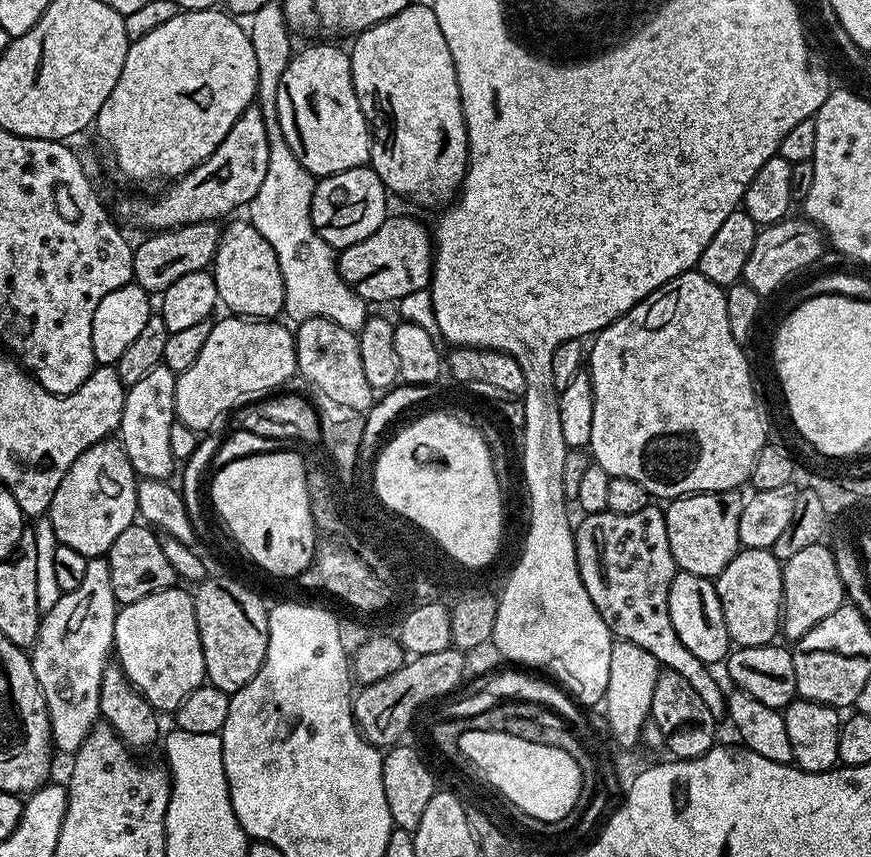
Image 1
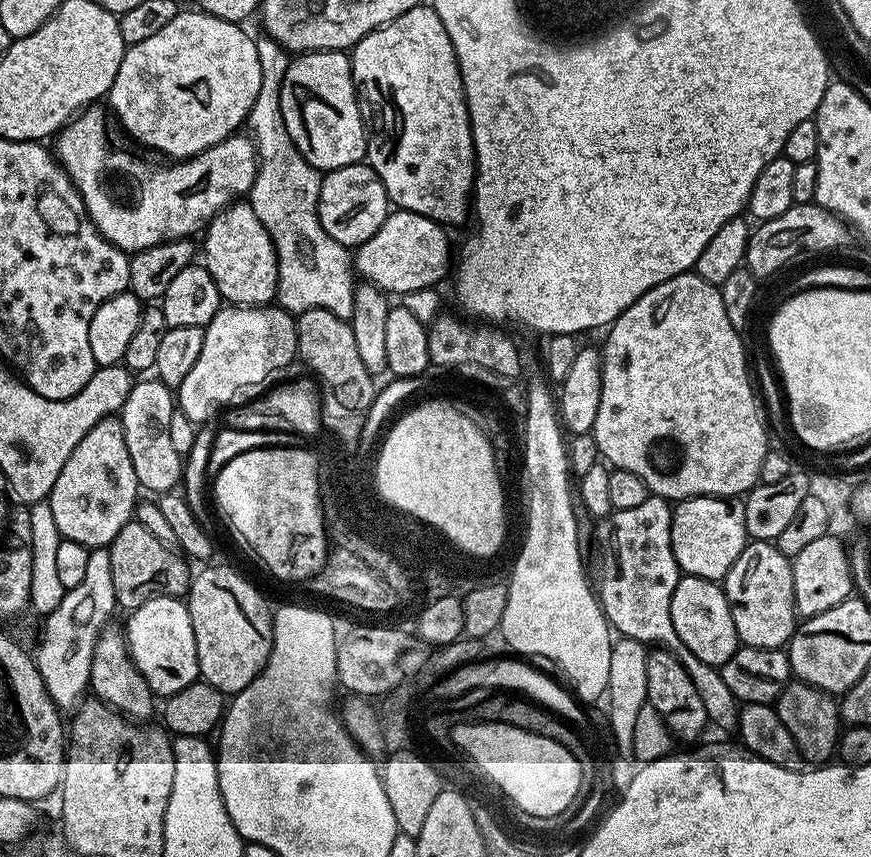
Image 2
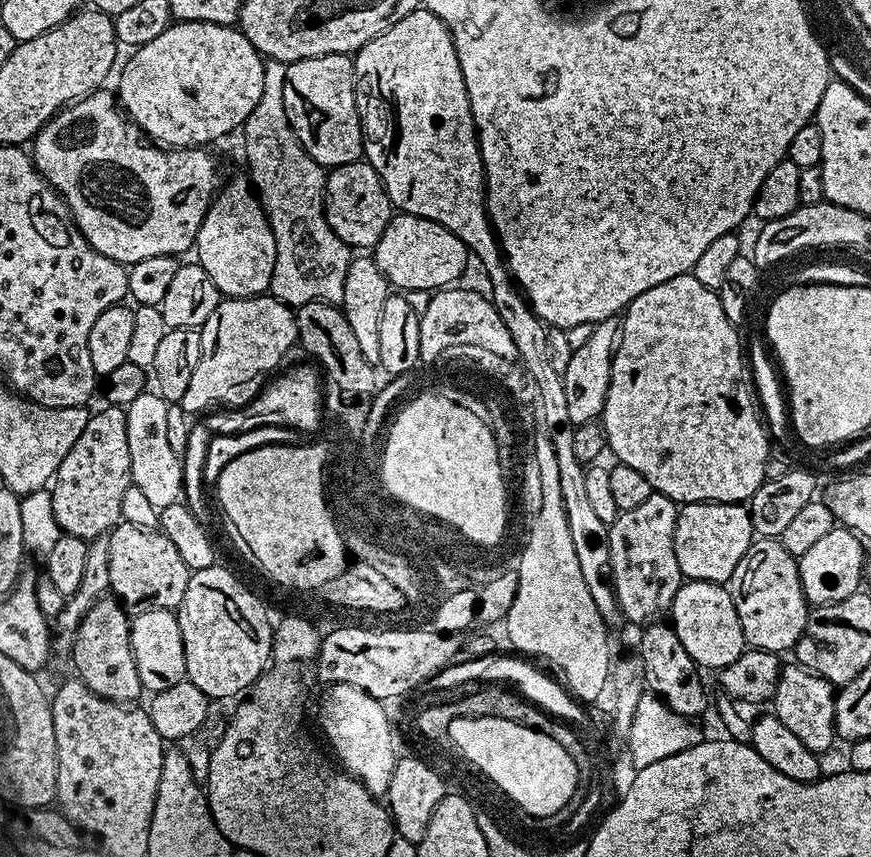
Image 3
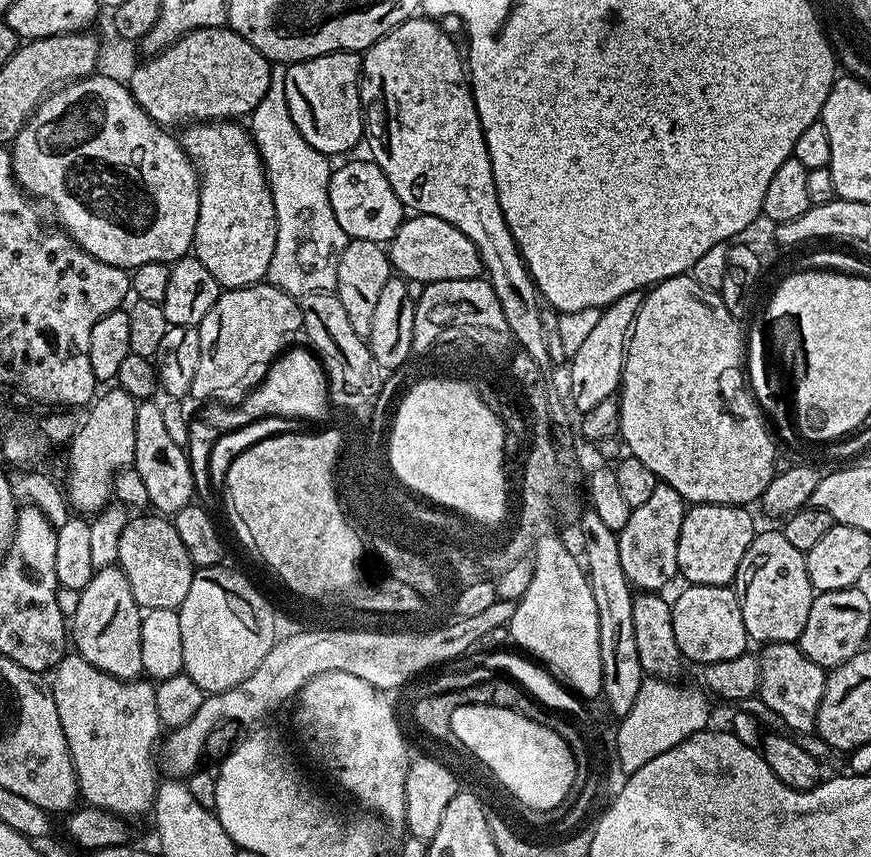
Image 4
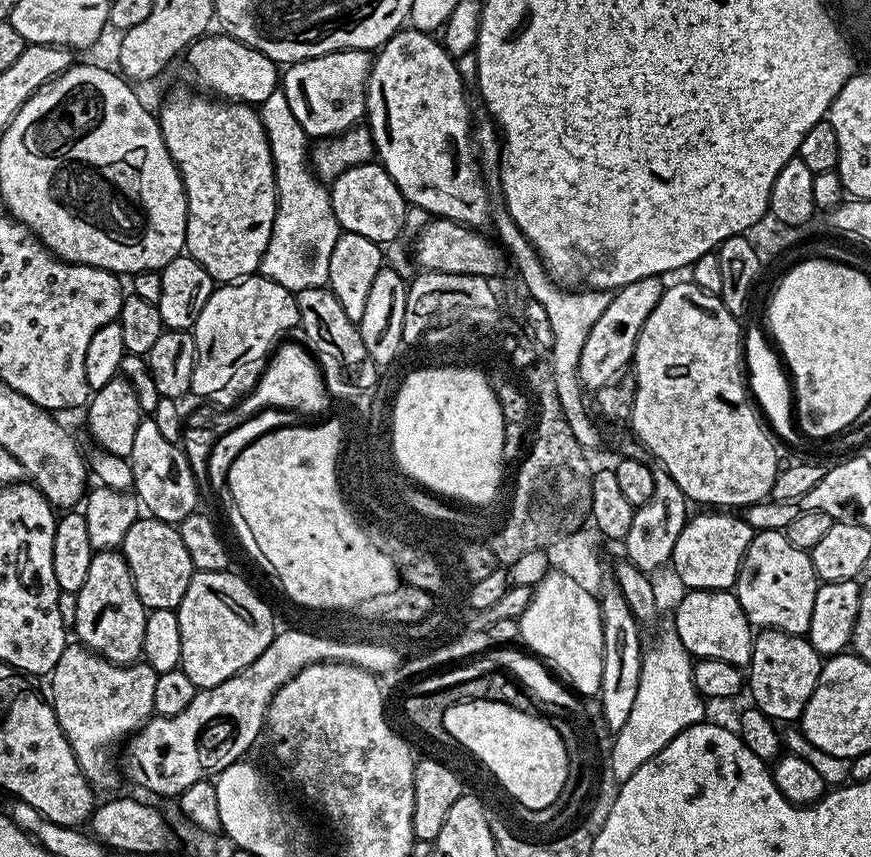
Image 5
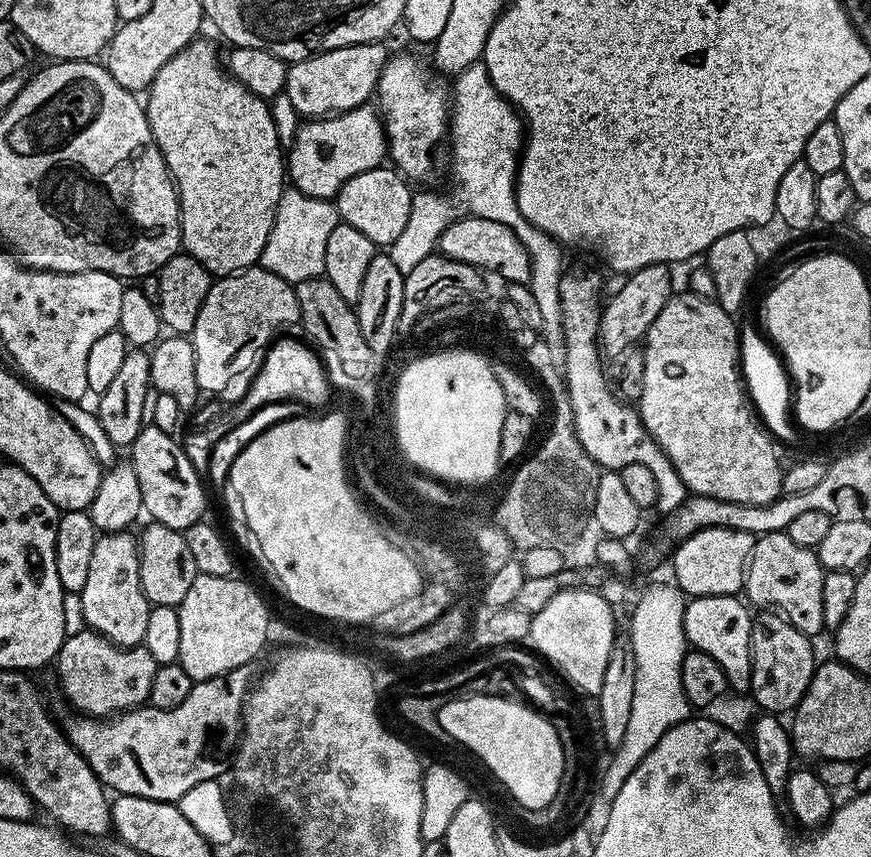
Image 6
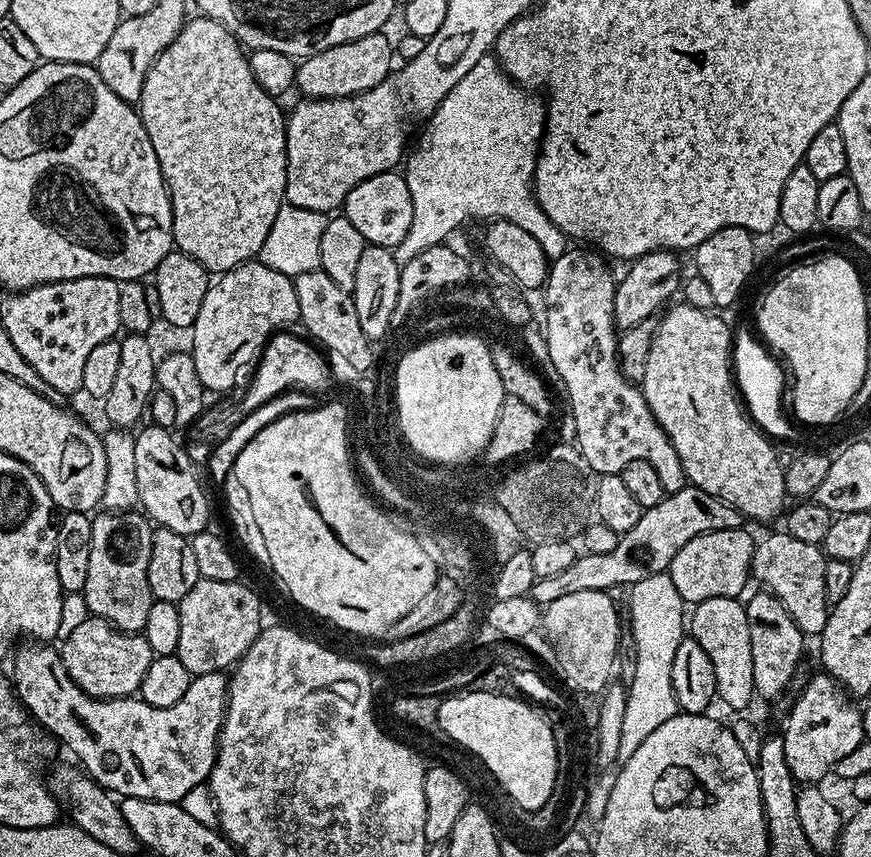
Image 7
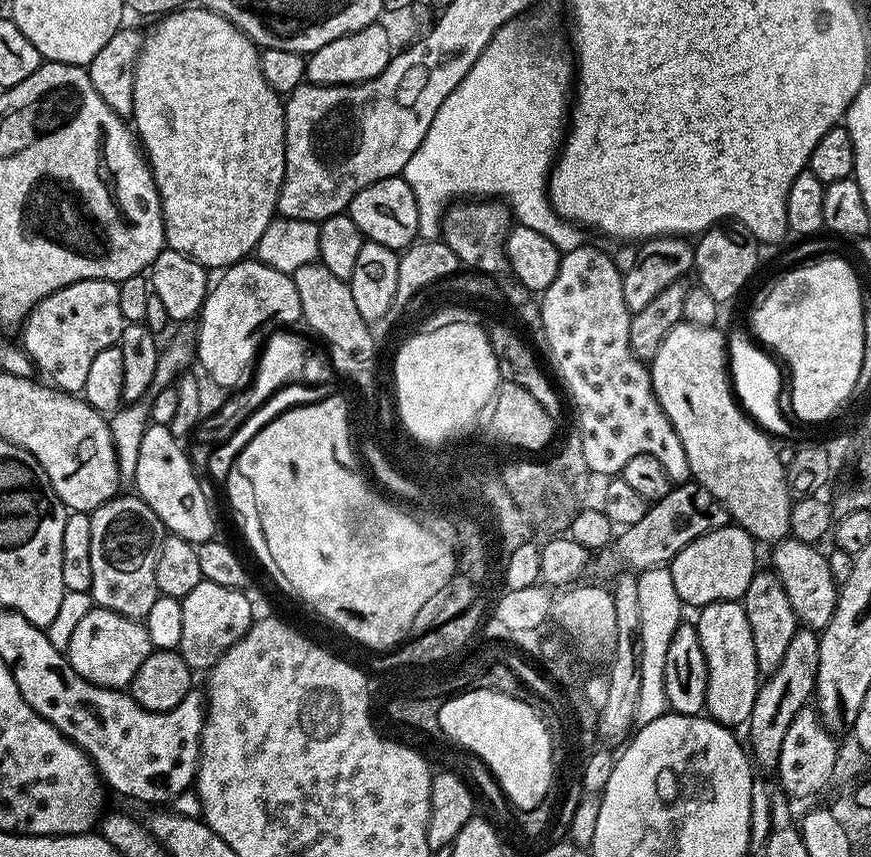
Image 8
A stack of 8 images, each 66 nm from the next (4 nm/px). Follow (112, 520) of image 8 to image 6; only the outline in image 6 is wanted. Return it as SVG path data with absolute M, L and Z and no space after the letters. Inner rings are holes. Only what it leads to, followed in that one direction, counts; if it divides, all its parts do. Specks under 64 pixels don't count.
M125 530L97 535L86 586L79 593L85 625L122 648L143 645L146 622L150 618L150 605L140 577L140 546L132 534Z

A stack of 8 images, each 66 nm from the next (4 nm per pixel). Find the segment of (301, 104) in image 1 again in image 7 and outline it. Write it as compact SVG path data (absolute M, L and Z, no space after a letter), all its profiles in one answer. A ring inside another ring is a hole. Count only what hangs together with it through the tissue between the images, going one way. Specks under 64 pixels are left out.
M383 31L366 34L366 38L354 38L330 50L322 50L313 56L303 57L296 65L296 88L313 100L357 96L359 92L378 86L393 71L392 44Z

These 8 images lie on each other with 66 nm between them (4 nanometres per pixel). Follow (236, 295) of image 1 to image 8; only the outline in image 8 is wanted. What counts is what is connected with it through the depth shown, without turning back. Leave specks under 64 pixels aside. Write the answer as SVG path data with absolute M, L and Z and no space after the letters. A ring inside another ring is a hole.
M185 6L178 12L169 12L167 16L155 21L156 29L152 33L144 36L144 44L140 48L140 57L136 63L136 73L134 74L134 110L132 111L130 120L134 125L135 135L138 137L139 143L142 145L143 151L148 158L148 164L152 167L152 177L156 183L156 189L160 195L160 205L162 206L162 214L164 215L164 242L171 251L181 252L191 258L197 260L204 265L205 269L223 270L229 268L232 264L237 264L240 260L251 257L256 250L256 243L262 238L262 234L266 234L266 226L270 226L270 222L277 215L276 203L280 197L280 187L284 181L284 163L286 162L286 154L284 153L284 105L282 103L281 93L275 92L270 86L270 82L266 82L266 74L262 74L262 62L260 61L261 49L256 43L249 38L242 30L238 30L238 26L231 24L225 16L219 16L218 13L212 12L210 9L197 6Z

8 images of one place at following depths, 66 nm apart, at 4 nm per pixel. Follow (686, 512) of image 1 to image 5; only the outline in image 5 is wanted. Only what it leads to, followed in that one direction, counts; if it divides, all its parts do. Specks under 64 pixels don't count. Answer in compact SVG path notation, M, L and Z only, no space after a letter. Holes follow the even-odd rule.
M704 510L701 516L693 515L684 525L678 542L674 542L674 554L670 568L688 590L718 592L733 587L740 573L746 550L750 546L754 530L738 514L728 510Z

